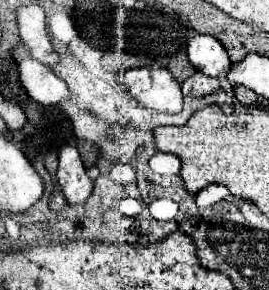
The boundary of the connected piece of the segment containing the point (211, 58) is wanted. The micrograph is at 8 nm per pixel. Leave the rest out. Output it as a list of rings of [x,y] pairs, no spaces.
[[[195,35],[187,41],[187,57],[193,67],[209,77],[219,77],[229,71],[229,55],[225,47],[211,35]]]

